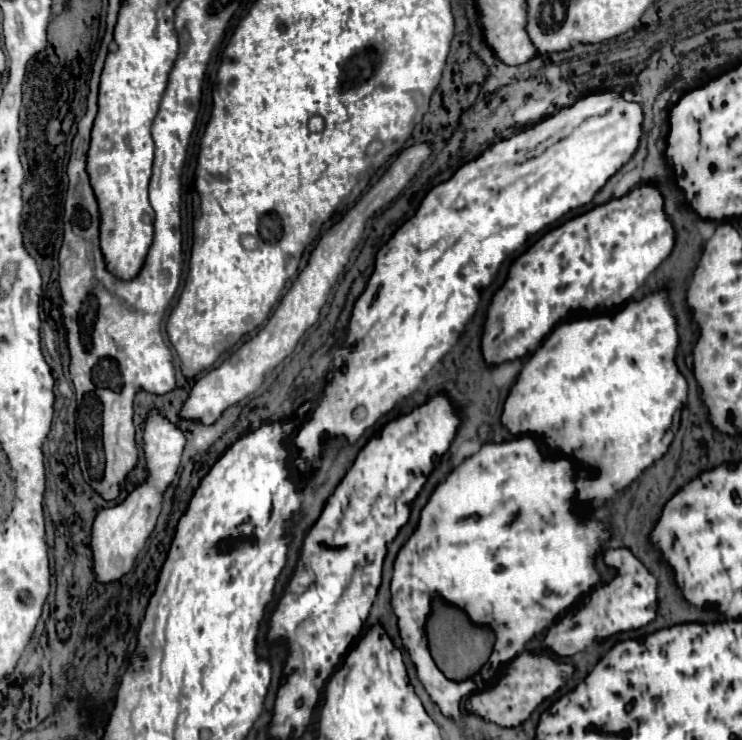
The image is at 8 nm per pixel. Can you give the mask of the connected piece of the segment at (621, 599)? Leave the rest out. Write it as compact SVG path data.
M616 548L604 552L604 562L618 570L618 574L608 582L590 592L590 600L582 602L582 606L570 608L558 622L548 628L544 638L544 646L552 650L556 656L574 656L586 646L594 644L598 638L608 638L616 632L638 630L650 624L656 618L658 608L658 582L654 574L632 554L628 548Z

